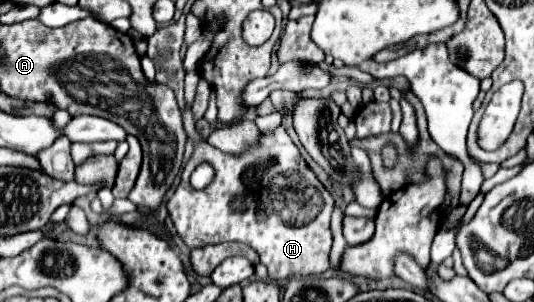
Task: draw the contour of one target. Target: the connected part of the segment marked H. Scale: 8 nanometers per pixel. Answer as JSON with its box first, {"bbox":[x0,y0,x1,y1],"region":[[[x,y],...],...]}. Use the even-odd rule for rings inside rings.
{"bbox":[167,72,335,280],"region":[[[197,72],[185,76],[187,108],[182,111],[182,118],[187,138],[193,142],[193,154],[183,168],[181,184],[167,202],[177,234],[191,250],[221,242],[243,242],[261,256],[271,280],[323,274],[329,268],[329,252],[333,244],[329,228],[335,202],[333,196],[317,180],[299,154],[299,148],[281,126],[275,130],[275,136],[263,136],[261,148],[249,150],[241,156],[225,154],[211,146],[207,138],[195,130],[191,112],[197,82]],[[201,162],[209,162],[215,168],[215,178],[205,190],[193,190],[189,176]]]}

